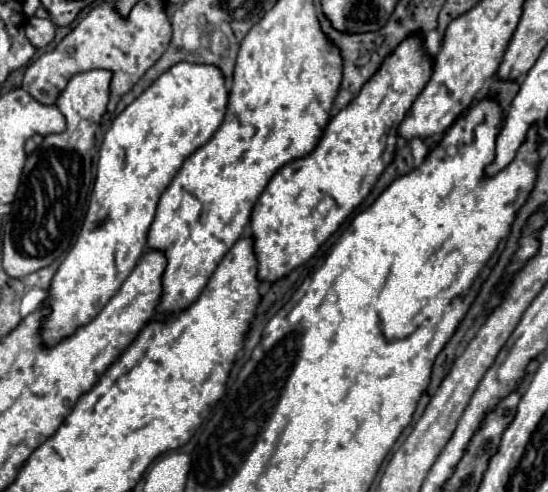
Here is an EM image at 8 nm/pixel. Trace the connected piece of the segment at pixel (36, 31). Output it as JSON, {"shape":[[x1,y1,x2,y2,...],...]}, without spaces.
{"shape":[[30,17,26,23,26,37,34,47,48,47,54,41,56,29,50,19,38,19]]}

